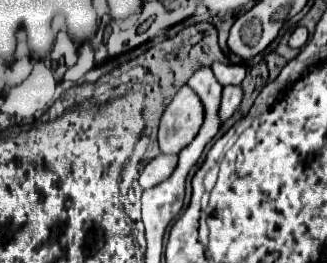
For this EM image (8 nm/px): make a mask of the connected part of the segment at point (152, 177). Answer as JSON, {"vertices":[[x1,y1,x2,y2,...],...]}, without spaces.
{"vertices":[[161,153,155,159,151,159,145,165,145,169,143,169,141,177,139,177,141,189,151,189,151,187,159,185,161,181,165,181,173,173,175,165,177,165,177,155,163,155]]}

